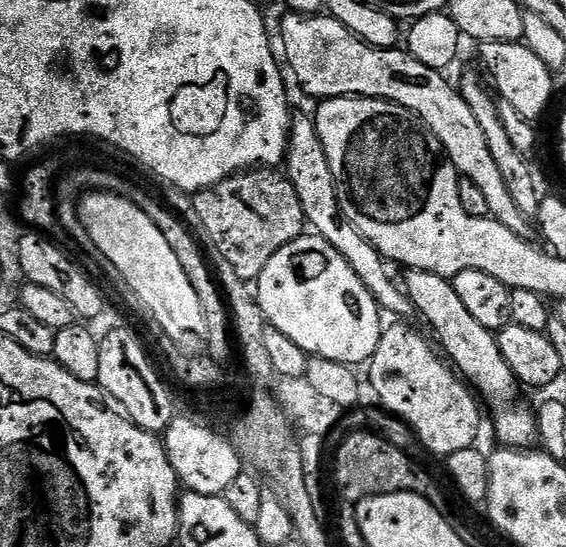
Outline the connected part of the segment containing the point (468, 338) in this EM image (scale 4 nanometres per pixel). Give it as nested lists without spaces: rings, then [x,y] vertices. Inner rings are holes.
[[[406,270],[404,289],[413,304],[417,317],[422,317],[434,329],[433,337],[451,366],[476,391],[483,403],[490,405],[494,413],[494,430],[503,447],[526,448],[540,433],[538,420],[533,409],[514,402],[514,393],[520,389],[518,377],[512,372],[508,360],[504,360],[504,352],[500,352],[495,331],[484,328],[478,323],[460,296],[456,296],[456,288],[451,279],[440,276],[436,272],[423,270]],[[478,389],[478,390],[477,390]],[[486,401],[486,402],[485,402]]]

